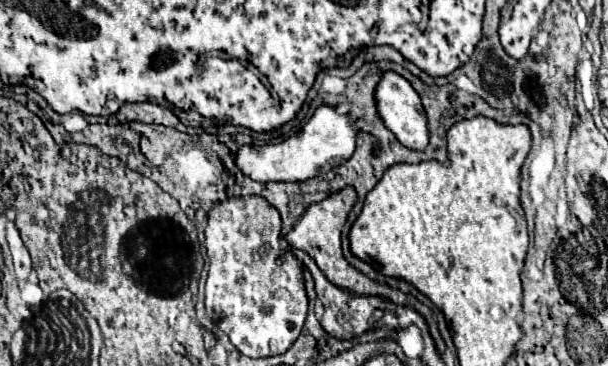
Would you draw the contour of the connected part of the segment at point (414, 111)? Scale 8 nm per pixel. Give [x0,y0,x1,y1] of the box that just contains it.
[375,72,429,150]

